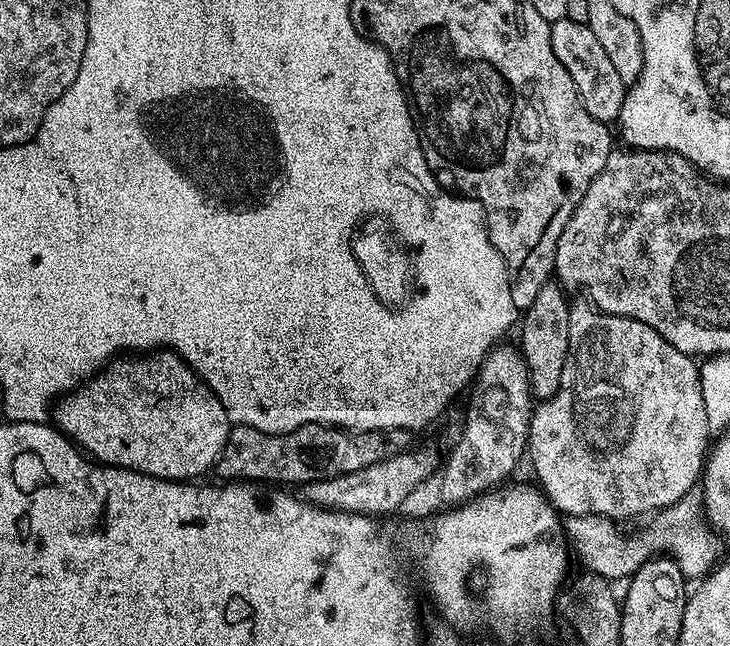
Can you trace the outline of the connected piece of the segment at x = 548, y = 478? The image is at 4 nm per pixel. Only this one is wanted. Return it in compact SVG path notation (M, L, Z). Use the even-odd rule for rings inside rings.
M587 299L573 303L570 307L570 346L566 354L566 366L562 366L560 388L549 400L541 400L535 405L532 421L528 427L527 455L532 456L532 468L536 471L539 487L548 497L557 513L568 518L585 516L604 516L608 520L625 522L631 516L655 514L662 508L668 508L678 502L687 492L693 491L701 479L706 463L706 453L710 448L710 433L706 410L702 406L702 386L697 361L685 352L679 352L670 342L666 342L654 329L637 320L625 316L611 316L601 312Z

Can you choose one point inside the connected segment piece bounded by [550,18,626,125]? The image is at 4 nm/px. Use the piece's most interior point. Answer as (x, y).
(602, 91)

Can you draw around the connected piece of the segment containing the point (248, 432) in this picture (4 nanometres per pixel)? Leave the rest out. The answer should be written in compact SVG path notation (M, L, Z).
M245 424L229 427L226 446L214 465L214 472L224 482L269 480L272 486L303 486L326 478L362 470L374 462L398 456L413 447L413 433L407 428L386 428L379 432L345 430L327 424L307 424L292 432L270 434Z

